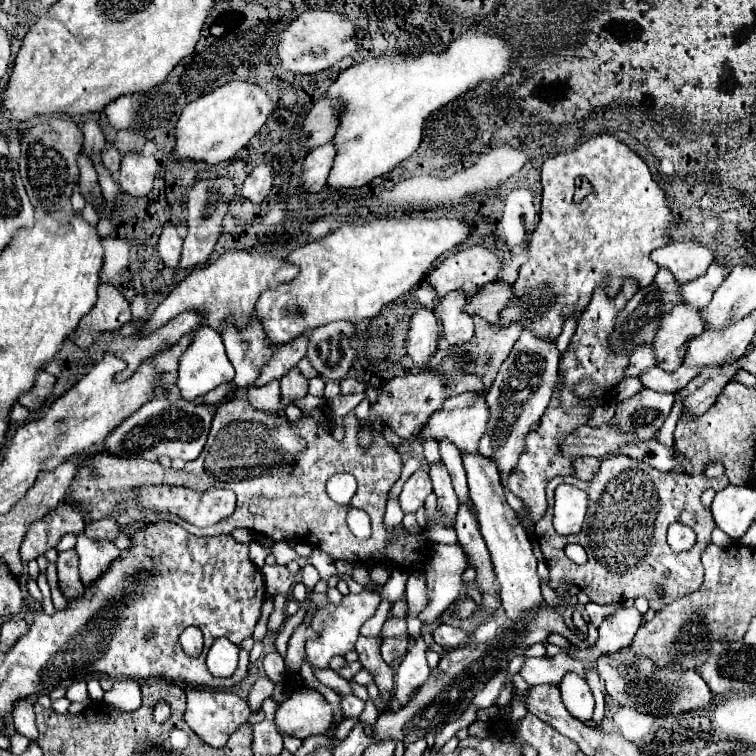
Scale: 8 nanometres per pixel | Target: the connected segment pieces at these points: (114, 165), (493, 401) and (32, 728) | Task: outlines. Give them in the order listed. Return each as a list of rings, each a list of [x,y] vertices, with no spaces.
[[[106,144],[106,150],[104,150],[104,154],[102,154],[102,164],[106,166],[106,170],[110,172],[110,174],[114,174],[116,176],[116,172],[120,170],[120,152],[114,148],[114,144]]]
[[[524,330],[516,340],[508,358],[502,362],[492,388],[486,394],[490,418],[488,418],[488,428],[478,444],[478,454],[496,464],[502,484],[504,484],[504,476],[508,476],[508,472],[516,468],[516,460],[520,458],[520,452],[524,452],[524,438],[530,432],[530,426],[536,424],[548,408],[552,390],[558,380],[558,362],[560,362],[560,352],[554,342],[540,340],[530,330]]]
[[[20,700],[12,710],[12,720],[18,734],[26,736],[28,740],[36,740],[36,716],[30,700]]]

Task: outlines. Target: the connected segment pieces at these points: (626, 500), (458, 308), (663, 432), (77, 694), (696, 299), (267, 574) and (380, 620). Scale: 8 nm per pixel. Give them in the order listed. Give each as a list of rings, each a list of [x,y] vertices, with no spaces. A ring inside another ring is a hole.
[[[628,456],[604,460],[598,474],[590,482],[582,482],[576,476],[556,476],[546,486],[548,510],[544,518],[534,524],[534,534],[550,568],[550,588],[556,588],[564,582],[574,584],[584,590],[590,602],[600,606],[644,596],[654,612],[664,608],[666,602],[670,604],[680,596],[696,592],[704,576],[700,556],[710,544],[710,534],[714,530],[712,512],[702,506],[700,496],[708,488],[722,490],[728,485],[726,475],[710,479],[708,476],[658,472],[656,468],[640,460],[632,460]],[[560,484],[572,484],[588,492],[588,516],[584,518],[584,528],[576,536],[560,536],[552,526],[554,490]],[[672,522],[680,522],[694,528],[698,542],[692,550],[680,554],[670,550],[666,542],[666,530]],[[568,542],[576,542],[586,550],[586,564],[578,566],[566,558],[564,546]],[[664,572],[668,572],[668,578],[662,576]],[[658,584],[662,584],[666,590],[664,598],[656,596]]]
[[[450,292],[444,298],[440,298],[440,304],[436,306],[442,332],[440,338],[448,340],[448,346],[464,344],[474,334],[472,318],[462,310],[468,296],[464,292]]]
[[[676,402],[674,408],[672,408],[672,412],[670,412],[670,416],[666,418],[664,426],[658,430],[658,442],[660,442],[660,444],[672,446],[672,442],[674,442],[674,440],[672,440],[672,438],[674,438],[674,428],[676,428],[678,418],[680,418],[680,404]]]
[[[78,680],[74,682],[68,692],[66,692],[66,698],[70,698],[72,702],[84,702],[88,698],[88,690],[86,690],[86,682],[84,680]]]
[[[714,262],[704,276],[680,286],[680,298],[684,300],[682,304],[692,304],[694,308],[706,308],[712,300],[714,290],[724,282],[724,276],[728,276],[726,266]]]
[[[274,564],[274,566],[264,566],[262,568],[264,580],[266,580],[266,588],[270,594],[286,594],[290,592],[292,584],[294,584],[294,574],[290,574],[290,570],[286,566]]]
[[[382,600],[380,606],[378,606],[378,610],[376,610],[376,614],[368,622],[364,622],[364,626],[360,628],[360,634],[362,636],[380,636],[382,624],[386,622],[390,610],[392,610],[392,604],[388,600]]]

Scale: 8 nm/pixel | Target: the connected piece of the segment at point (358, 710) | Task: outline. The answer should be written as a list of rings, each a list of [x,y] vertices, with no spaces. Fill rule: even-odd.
[[[342,696],[340,700],[340,720],[344,718],[358,718],[364,710],[364,700],[358,696]]]

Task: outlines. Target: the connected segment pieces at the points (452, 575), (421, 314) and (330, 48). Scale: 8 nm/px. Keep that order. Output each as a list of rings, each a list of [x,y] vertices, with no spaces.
[[[432,544],[430,558],[426,562],[426,586],[430,602],[418,614],[422,622],[434,622],[440,614],[456,602],[458,594],[464,590],[466,582],[462,582],[462,572],[468,568],[468,558],[464,550],[454,544]]]
[[[420,308],[412,318],[410,318],[410,328],[408,328],[408,356],[414,360],[414,366],[420,368],[430,368],[430,358],[436,354],[438,346],[438,320],[432,310]]]
[[[308,10],[300,14],[296,20],[292,20],[278,36],[276,42],[276,54],[280,64],[294,72],[294,74],[312,74],[320,72],[346,56],[350,56],[356,50],[356,32],[354,22],[344,18],[338,12],[320,12],[320,10]]]

